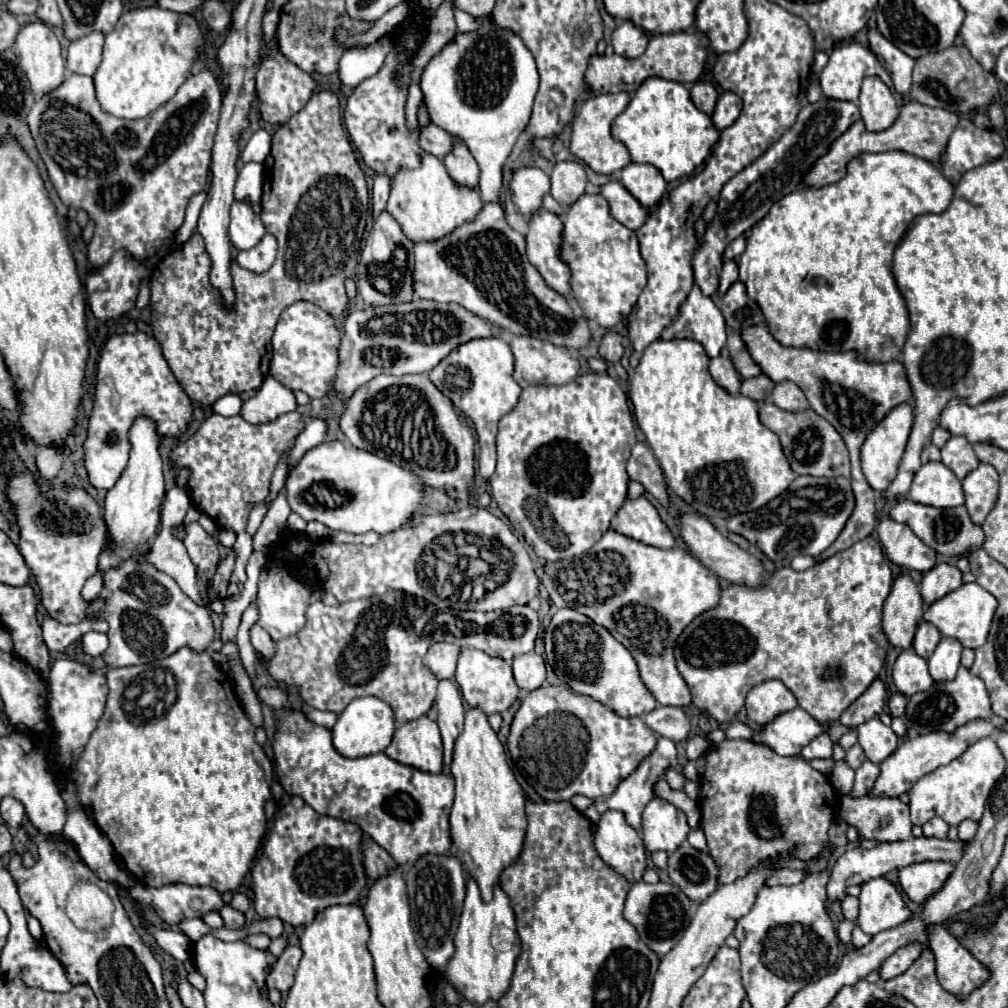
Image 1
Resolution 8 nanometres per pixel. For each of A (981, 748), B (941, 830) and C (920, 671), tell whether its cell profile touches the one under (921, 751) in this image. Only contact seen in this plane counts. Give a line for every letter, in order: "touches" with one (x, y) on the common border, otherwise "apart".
A: touches (947, 763)
B: apart
C: apart

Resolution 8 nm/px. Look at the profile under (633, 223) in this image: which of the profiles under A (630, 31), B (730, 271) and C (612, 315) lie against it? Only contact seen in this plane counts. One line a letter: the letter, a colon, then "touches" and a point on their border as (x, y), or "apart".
A: apart
B: apart
C: touches (611, 214)

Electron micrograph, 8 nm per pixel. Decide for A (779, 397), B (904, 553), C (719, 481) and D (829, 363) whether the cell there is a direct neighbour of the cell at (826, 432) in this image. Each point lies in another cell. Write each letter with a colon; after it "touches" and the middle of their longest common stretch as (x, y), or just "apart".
A: touches (786, 409)
B: apart
C: touches (778, 438)
D: touches (839, 435)

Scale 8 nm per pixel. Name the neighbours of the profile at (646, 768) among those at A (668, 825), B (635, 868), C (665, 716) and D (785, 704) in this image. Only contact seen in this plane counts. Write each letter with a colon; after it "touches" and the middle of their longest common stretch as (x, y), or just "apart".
A: touches (643, 812)
B: touches (623, 815)
C: touches (668, 738)
D: apart

